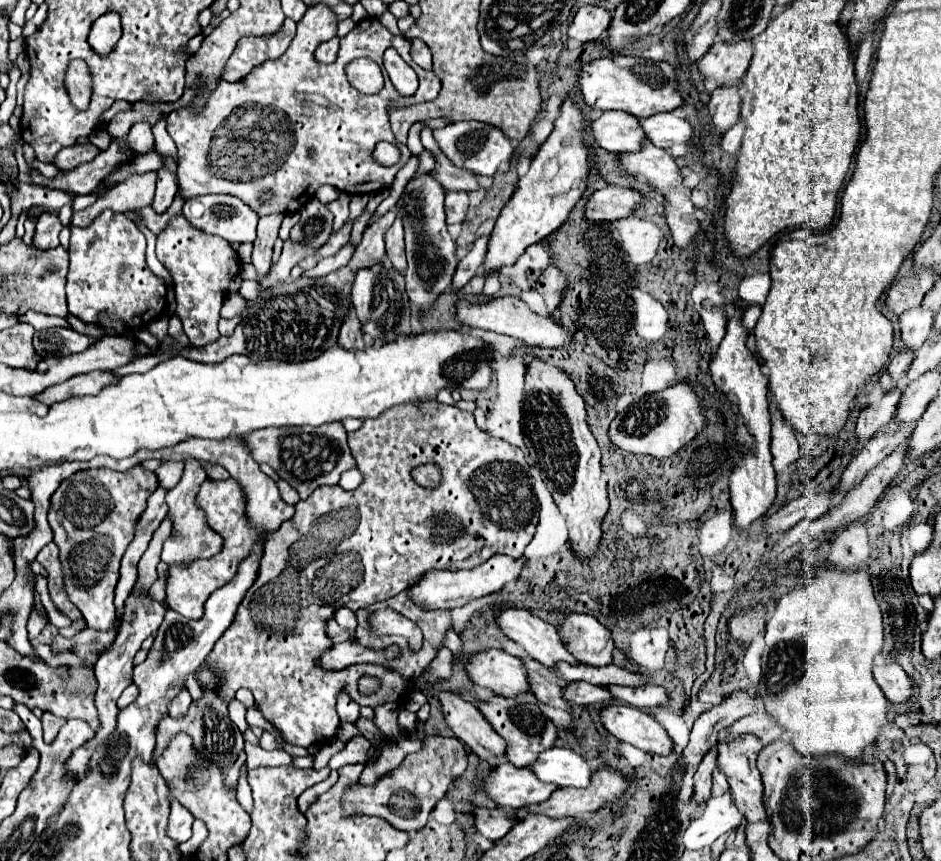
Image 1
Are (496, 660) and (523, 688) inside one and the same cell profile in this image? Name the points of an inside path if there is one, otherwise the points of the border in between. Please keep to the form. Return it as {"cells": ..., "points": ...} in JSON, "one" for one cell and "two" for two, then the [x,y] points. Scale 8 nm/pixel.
{"cells":"one","points":[[510,673]]}

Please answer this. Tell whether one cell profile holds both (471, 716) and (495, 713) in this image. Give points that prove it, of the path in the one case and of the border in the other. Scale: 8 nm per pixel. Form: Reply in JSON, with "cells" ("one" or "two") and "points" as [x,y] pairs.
{"cells":"two","points":[[474,702],[486,717],[486,720],[494,727],[494,730],[506,740],[507,752],[505,757]]}

